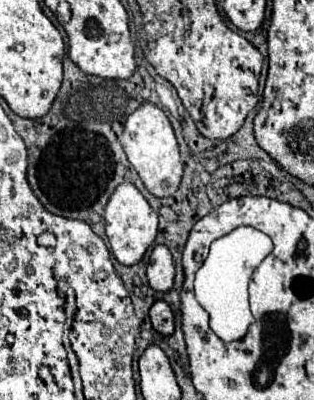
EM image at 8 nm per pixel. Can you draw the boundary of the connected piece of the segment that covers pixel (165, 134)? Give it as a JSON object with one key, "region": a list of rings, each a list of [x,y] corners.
{"region":[[[144,102],[142,106],[138,106],[126,120],[124,124],[124,134],[122,134],[122,148],[130,160],[130,164],[136,168],[136,172],[140,174],[144,186],[158,198],[164,196],[172,196],[182,180],[182,160],[180,160],[180,152],[178,152],[178,142],[172,130],[172,124],[168,120],[168,116],[164,114],[162,108]]]}

